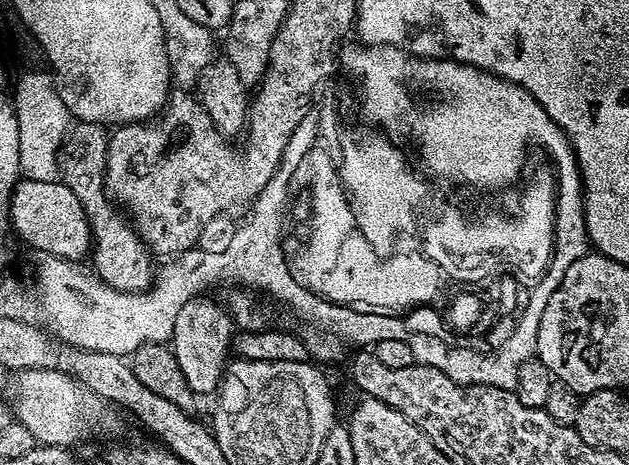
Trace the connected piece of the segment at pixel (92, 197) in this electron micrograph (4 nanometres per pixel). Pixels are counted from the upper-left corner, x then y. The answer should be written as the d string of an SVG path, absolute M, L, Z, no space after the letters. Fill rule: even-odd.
M79 122L70 127L59 151L61 180L81 200L85 208L87 223L91 229L93 243L93 270L107 284L118 288L139 288L143 281L153 274L153 255L145 243L140 242L139 233L131 225L126 213L116 206L103 187L103 169L107 159L107 140L109 134L98 122Z

